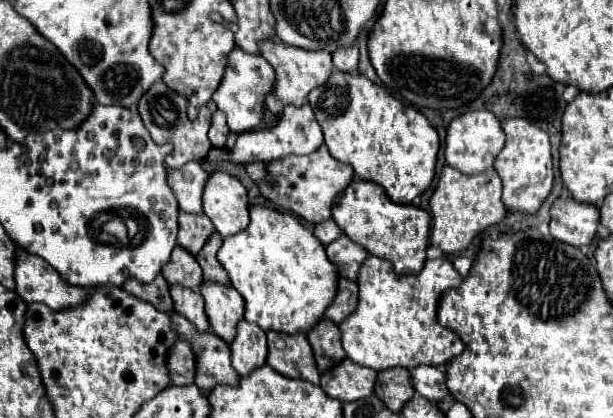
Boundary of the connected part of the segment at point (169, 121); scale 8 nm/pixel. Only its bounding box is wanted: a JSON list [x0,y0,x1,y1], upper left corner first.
[139,81,211,167]

